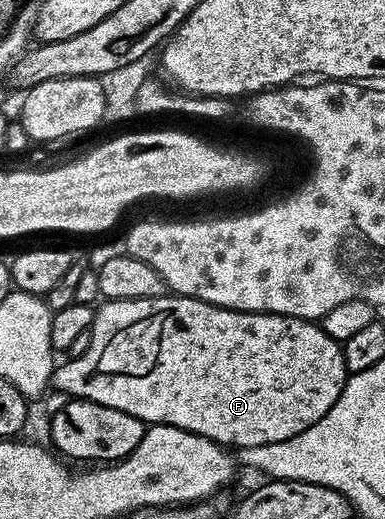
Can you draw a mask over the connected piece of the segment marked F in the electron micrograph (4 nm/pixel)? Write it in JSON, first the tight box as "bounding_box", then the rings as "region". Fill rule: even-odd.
{"bounding_box":[75,294,350,450],"region":[[[165,294],[141,300],[109,300],[95,309],[90,331],[97,345],[101,344],[108,352],[124,352],[124,356],[104,356],[101,360],[95,360],[92,354],[81,357],[78,360],[81,368],[80,377],[76,380],[75,395],[77,397],[93,400],[95,404],[110,406],[114,410],[122,410],[134,418],[143,420],[148,426],[169,424],[175,428],[205,436],[206,439],[213,440],[215,444],[233,448],[232,450],[266,446],[302,434],[302,430],[314,426],[314,422],[322,419],[330,410],[330,406],[338,402],[340,391],[344,389],[344,382],[350,375],[348,367],[344,365],[343,347],[326,335],[319,323],[269,312],[236,312],[233,308],[219,308],[216,304],[208,304],[205,300],[199,300],[193,296]]]}

